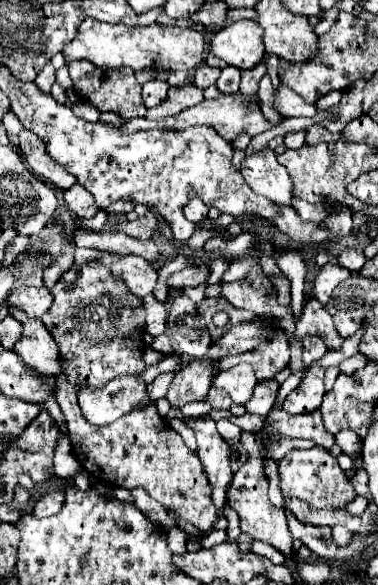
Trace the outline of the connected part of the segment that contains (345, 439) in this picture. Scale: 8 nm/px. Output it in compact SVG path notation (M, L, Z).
M344 429L336 435L336 443L342 447L342 451L346 455L350 455L352 459L358 457L358 451L360 451L360 441L358 441L358 435L350 429Z

